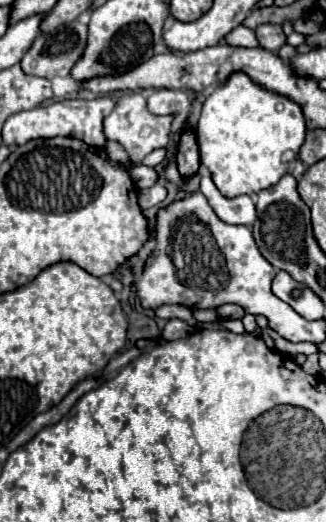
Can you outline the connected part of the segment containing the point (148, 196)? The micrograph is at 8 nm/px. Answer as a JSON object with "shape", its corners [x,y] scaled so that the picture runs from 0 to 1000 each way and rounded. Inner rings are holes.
{"shape":[[[479,351],[472,358],[429,366],[423,389],[429,389],[436,400],[454,400],[454,397],[472,397],[472,393],[491,393],[509,381],[509,374],[515,374],[515,366],[509,366],[503,351]]]}

